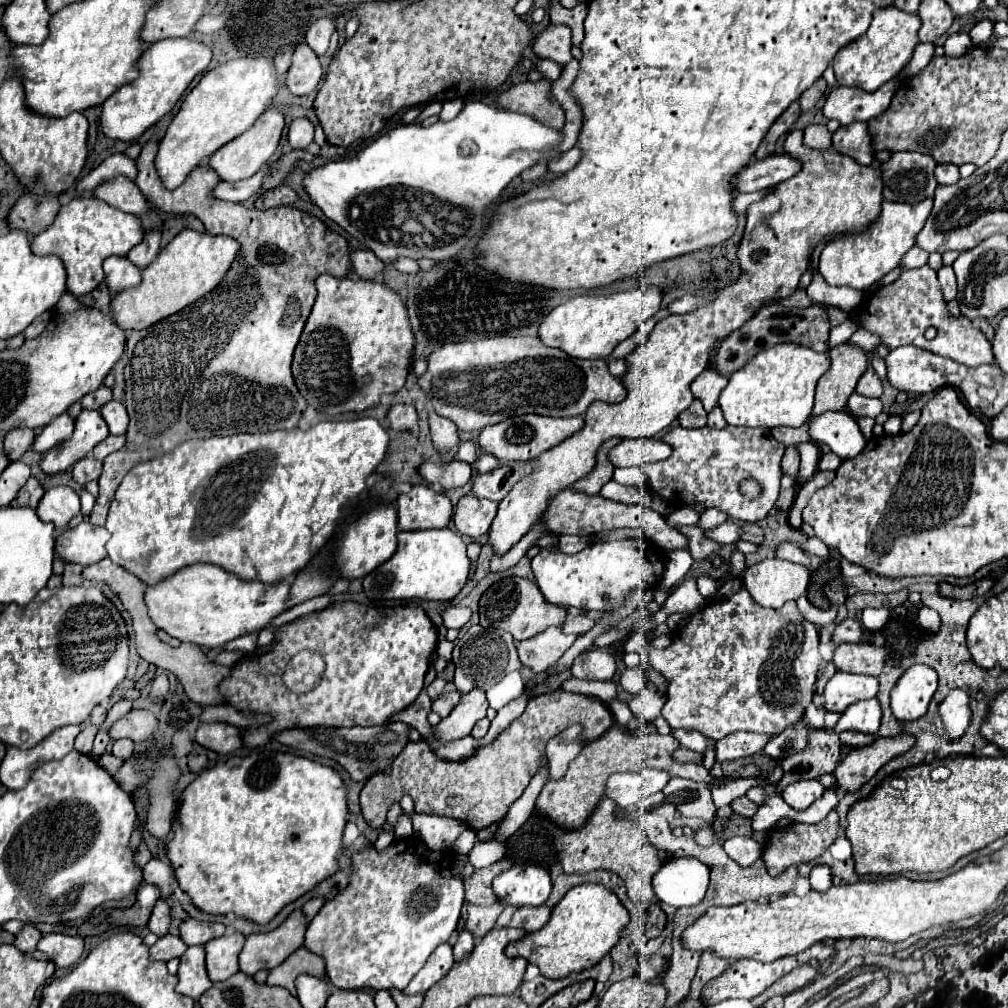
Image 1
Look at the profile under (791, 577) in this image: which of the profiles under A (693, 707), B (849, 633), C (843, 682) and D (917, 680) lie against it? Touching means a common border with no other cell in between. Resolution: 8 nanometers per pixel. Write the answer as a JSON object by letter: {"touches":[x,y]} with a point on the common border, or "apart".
{"A":{"touches":[761,604]},"B":"apart","C":"apart","D":"apart"}

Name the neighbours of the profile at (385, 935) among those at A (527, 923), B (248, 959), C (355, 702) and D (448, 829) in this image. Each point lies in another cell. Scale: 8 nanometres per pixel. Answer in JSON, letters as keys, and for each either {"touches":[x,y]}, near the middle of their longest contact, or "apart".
{"A":"apart","B":{"touches":[305,933]},"C":"apart","D":{"touches":[428,846]}}

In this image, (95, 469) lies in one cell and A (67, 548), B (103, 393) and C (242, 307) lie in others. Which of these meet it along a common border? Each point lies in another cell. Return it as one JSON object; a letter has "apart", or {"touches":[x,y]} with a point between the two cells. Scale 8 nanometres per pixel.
{"A":"apart","B":"apart","C":{"touches":[102,470]}}

